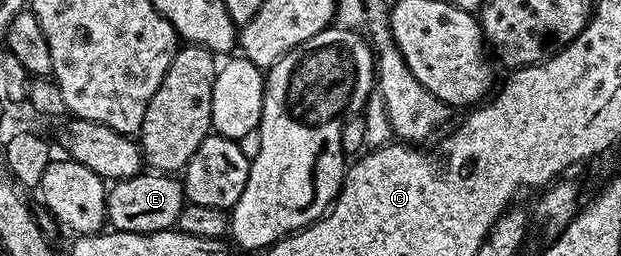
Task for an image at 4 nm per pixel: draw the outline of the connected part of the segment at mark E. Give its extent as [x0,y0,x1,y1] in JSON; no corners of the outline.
[106,173,186,235]

